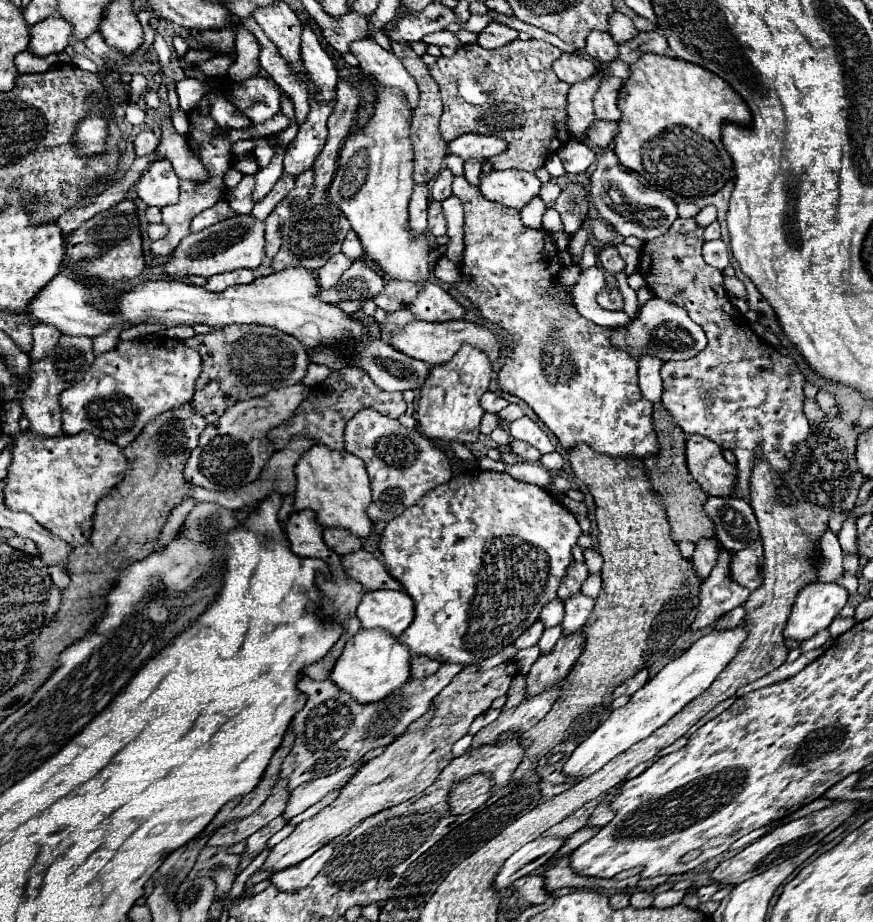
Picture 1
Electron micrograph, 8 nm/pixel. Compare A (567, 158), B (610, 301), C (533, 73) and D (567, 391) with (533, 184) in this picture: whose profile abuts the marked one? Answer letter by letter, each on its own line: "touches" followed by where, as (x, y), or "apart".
A: apart
B: apart
C: touches (515, 169)
D: touches (496, 201)

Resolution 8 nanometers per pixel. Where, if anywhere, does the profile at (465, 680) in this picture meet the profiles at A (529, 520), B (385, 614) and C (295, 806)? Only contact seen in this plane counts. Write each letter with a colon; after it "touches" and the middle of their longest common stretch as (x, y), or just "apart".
A: touches (471, 663)
B: apart
C: touches (353, 778)

